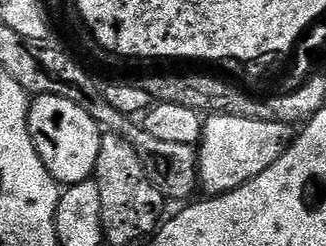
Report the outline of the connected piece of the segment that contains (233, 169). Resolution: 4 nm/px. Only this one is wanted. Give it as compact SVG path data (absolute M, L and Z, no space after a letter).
M219 113L205 117L205 130L199 142L200 188L206 189L206 194L220 195L230 193L233 189L238 189L240 185L246 185L255 175L263 175L271 163L275 163L289 148L295 136L294 130L282 121L264 121L259 118L236 117Z

